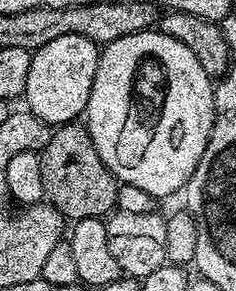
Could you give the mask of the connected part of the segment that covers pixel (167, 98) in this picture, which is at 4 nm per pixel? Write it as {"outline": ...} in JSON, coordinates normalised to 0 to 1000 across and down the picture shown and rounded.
{"outline":[[[631,96],[581,120],[513,120],[513,134],[479,134],[479,148],[432,158],[411,216],[411,258],[394,258],[394,313],[377,313],[377,354],[360,392],[360,426],[377,464],[394,478],[394,505],[411,505],[411,533],[428,533],[428,560],[462,574],[487,619],[564,643],[597,643],[597,656],[631,656],[661,684],[691,684],[720,663],[742,663],[788,639],[797,615],[818,601],[835,560],[852,560],[852,533],[869,533],[869,505],[886,491],[886,464],[903,450],[911,419],[911,292],[903,268],[869,258],[869,230],[835,216],[835,189],[784,162],[746,127]]]}

